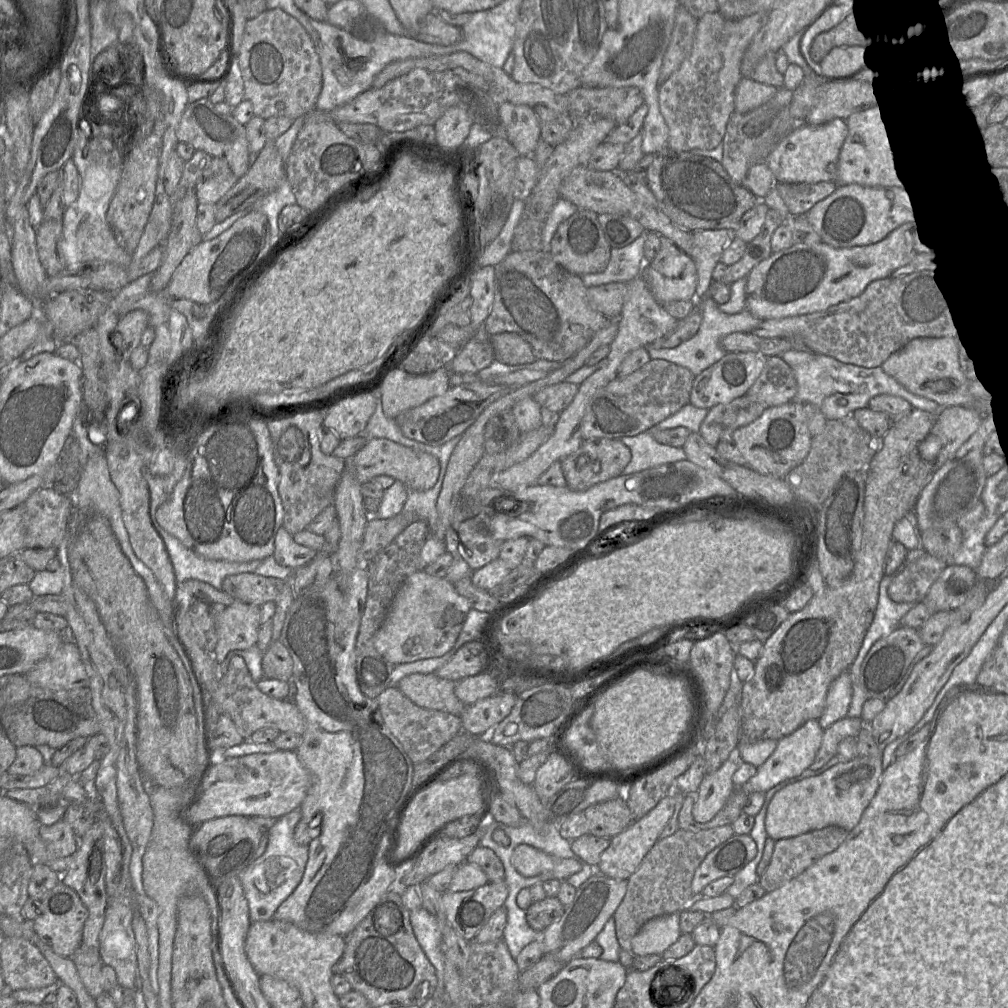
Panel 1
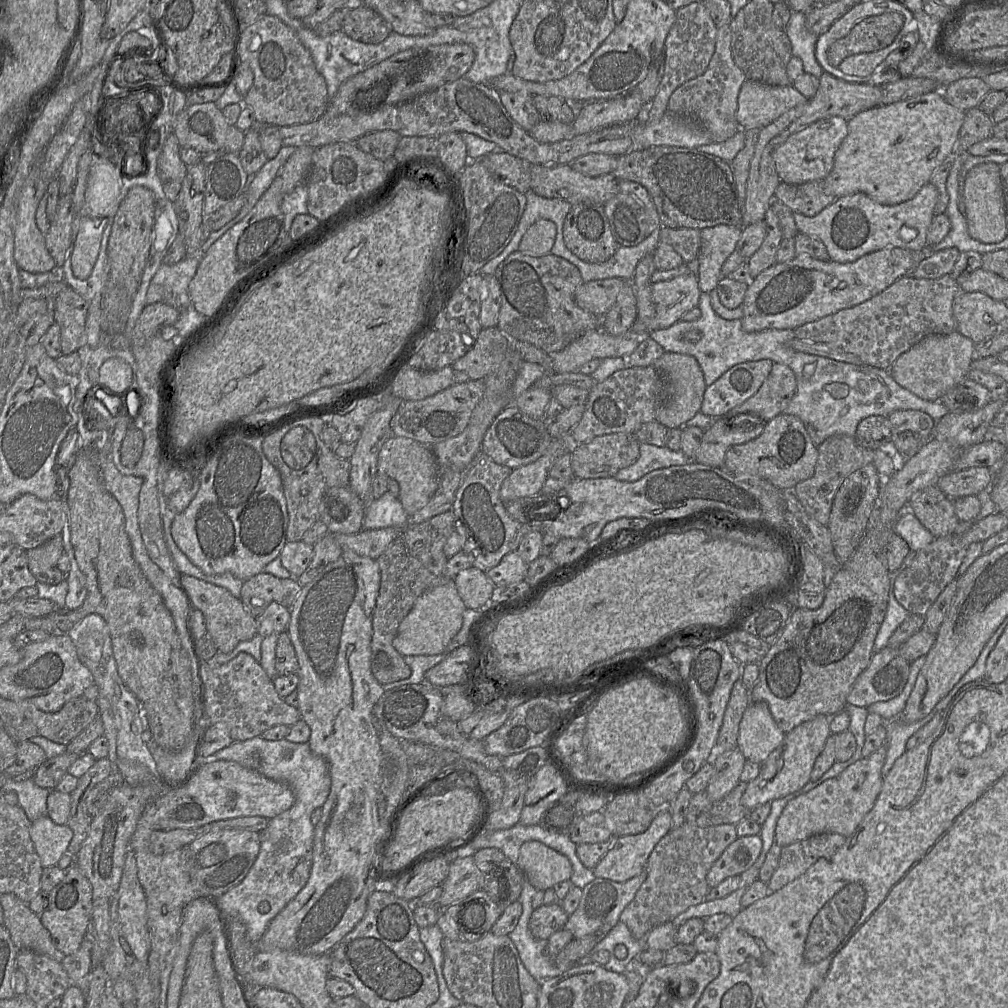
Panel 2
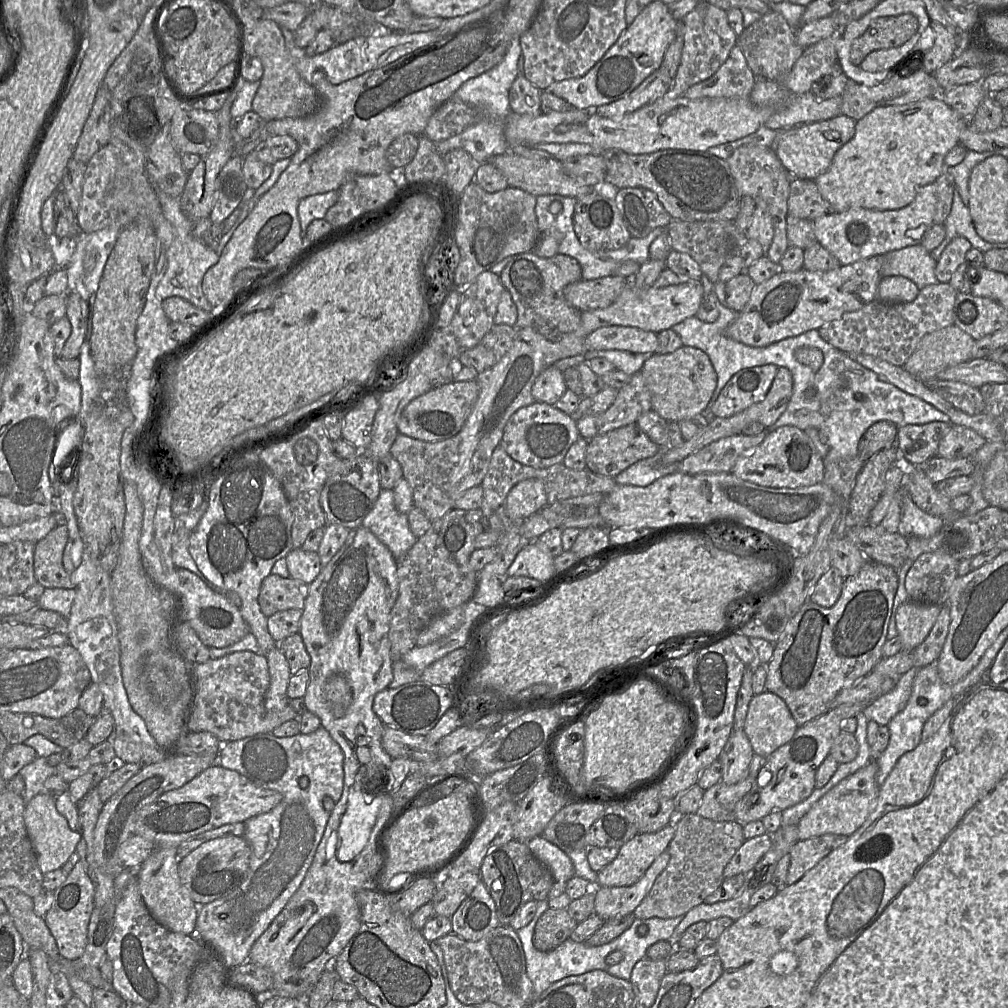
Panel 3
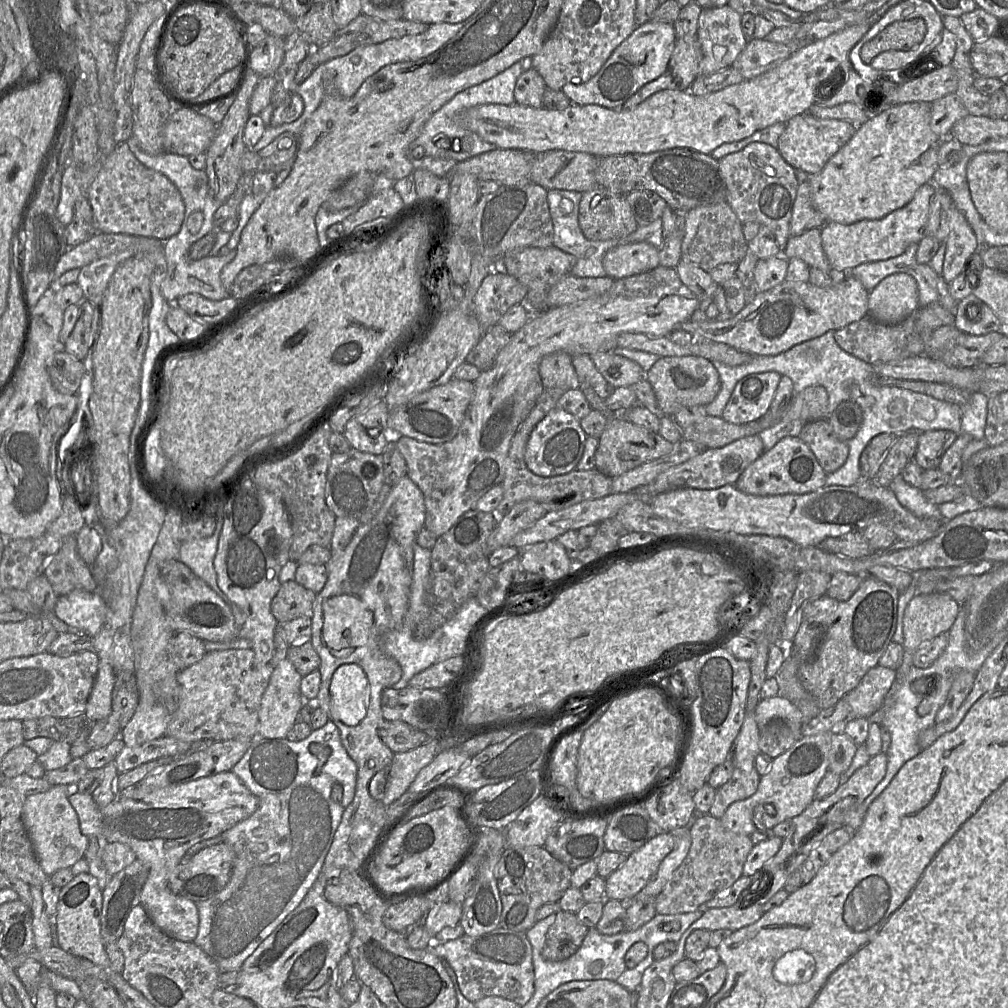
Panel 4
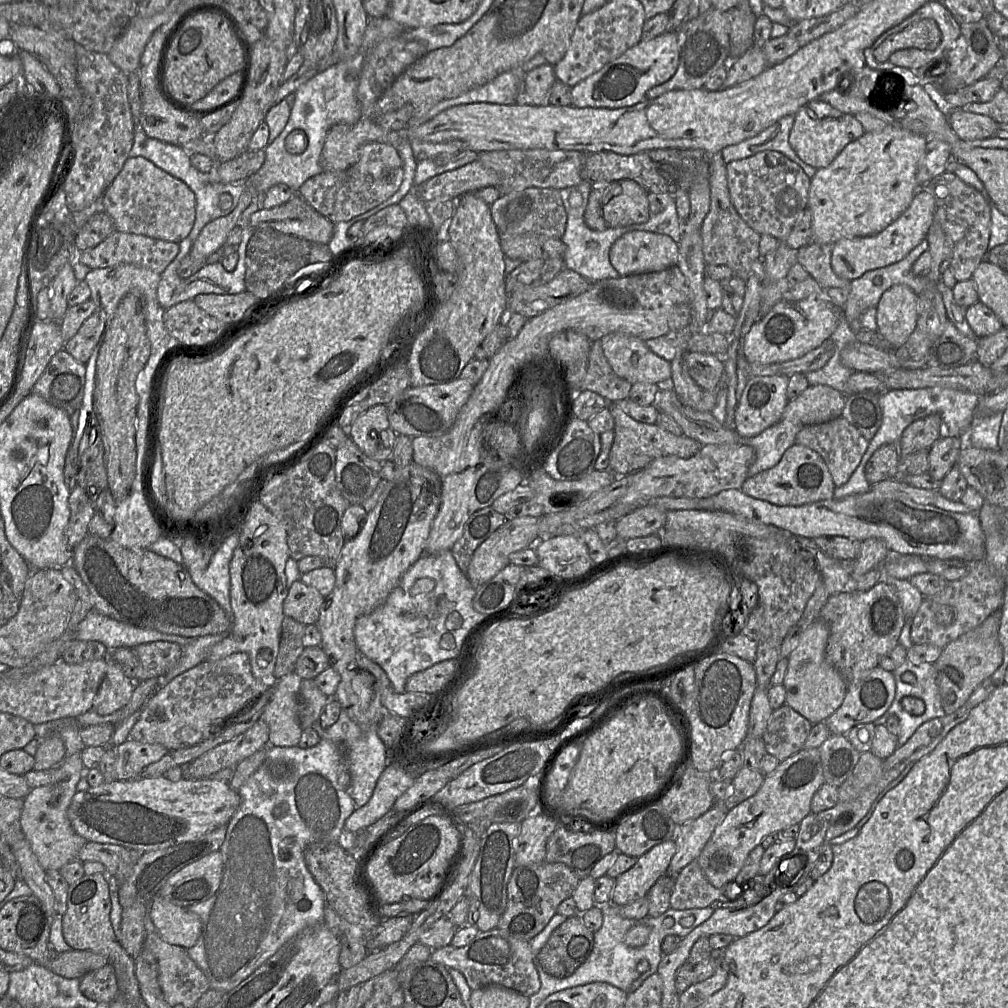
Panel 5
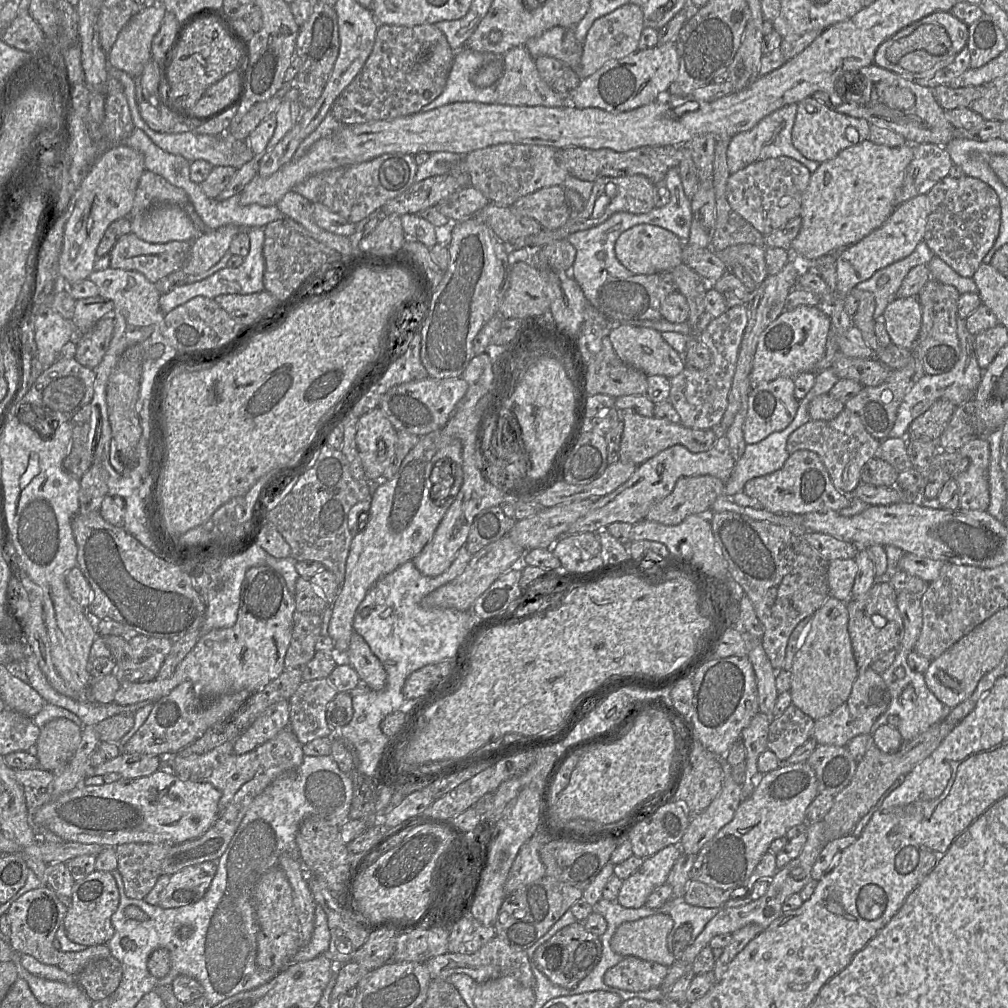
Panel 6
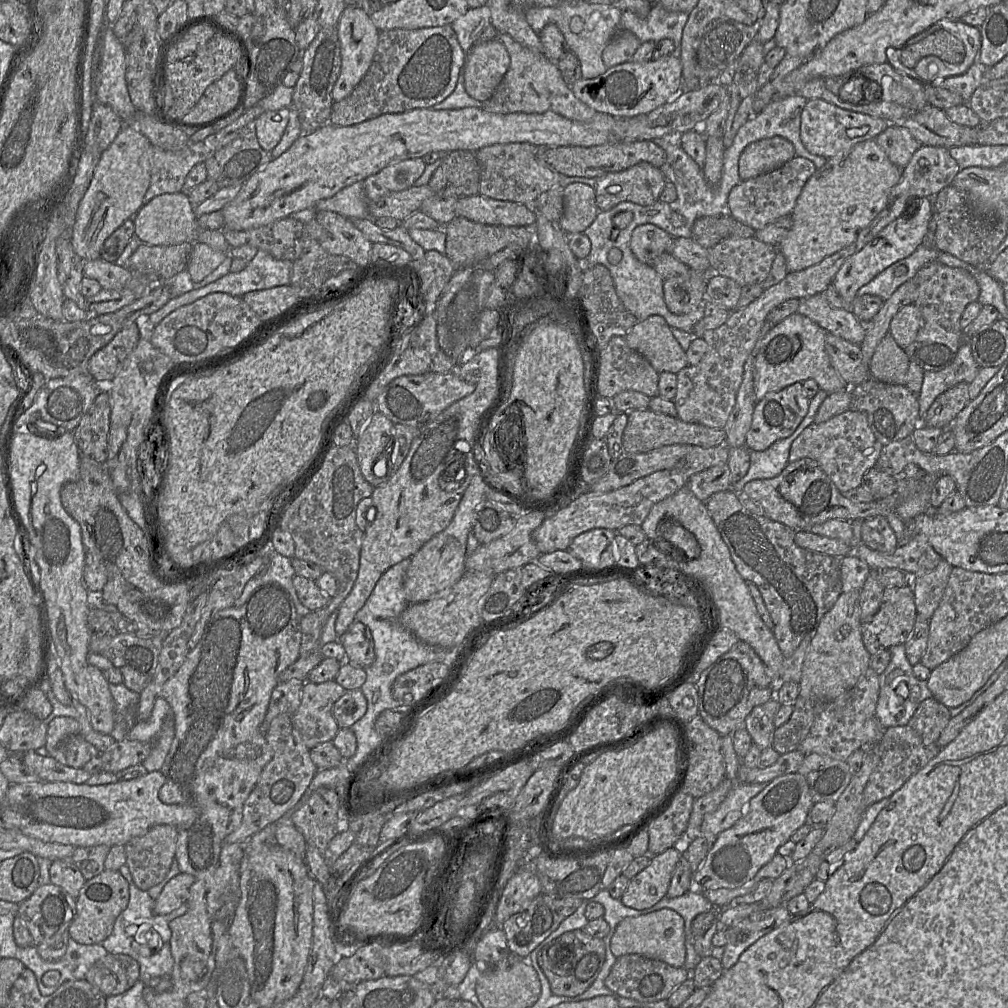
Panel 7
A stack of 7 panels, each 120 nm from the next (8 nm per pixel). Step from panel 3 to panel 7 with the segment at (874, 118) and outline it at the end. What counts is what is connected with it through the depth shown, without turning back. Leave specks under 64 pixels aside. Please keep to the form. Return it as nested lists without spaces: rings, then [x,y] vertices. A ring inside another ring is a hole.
[[[875,139],[866,140],[860,142],[847,151],[841,153],[838,156],[827,159],[826,163],[816,169],[816,172],[807,180],[805,183],[797,201],[796,205],[791,213],[792,218],[792,227],[784,237],[784,239],[778,245],[778,251],[780,251],[786,261],[786,266],[789,272],[800,271],[806,269],[810,266],[820,263],[823,259],[828,256],[835,254],[841,249],[851,245],[857,238],[860,231],[865,229],[875,218],[876,216],[884,209],[888,202],[889,194],[891,190],[899,183],[902,177],[903,169],[900,169],[898,166],[894,165],[884,152],[884,150],[876,143]]]

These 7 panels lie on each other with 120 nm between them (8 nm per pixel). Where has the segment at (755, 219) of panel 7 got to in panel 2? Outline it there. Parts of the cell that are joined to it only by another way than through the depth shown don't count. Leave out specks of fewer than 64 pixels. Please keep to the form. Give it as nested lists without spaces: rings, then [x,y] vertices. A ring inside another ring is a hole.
[[[768,208],[766,212],[765,223],[767,226],[767,235],[763,243],[760,248],[746,260],[749,272],[753,278],[777,262],[776,254],[783,239],[778,216],[770,208]]]

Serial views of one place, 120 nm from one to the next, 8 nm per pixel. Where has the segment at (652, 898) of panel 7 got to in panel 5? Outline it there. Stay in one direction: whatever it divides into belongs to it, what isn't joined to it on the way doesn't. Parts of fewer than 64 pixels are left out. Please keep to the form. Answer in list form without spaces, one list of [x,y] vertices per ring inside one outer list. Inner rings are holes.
[[[668,840],[638,857],[634,866],[615,878],[611,903],[624,906],[646,897],[655,882],[667,872],[675,852],[675,841]]]

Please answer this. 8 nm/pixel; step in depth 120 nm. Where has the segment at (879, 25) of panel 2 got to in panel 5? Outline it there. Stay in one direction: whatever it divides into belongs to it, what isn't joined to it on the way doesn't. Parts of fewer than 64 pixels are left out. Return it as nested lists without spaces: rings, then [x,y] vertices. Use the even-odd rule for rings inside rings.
[[[924,18],[911,23],[902,31],[888,36],[873,52],[878,62],[886,62],[897,50],[916,48],[933,50],[941,41],[941,31],[938,21]]]

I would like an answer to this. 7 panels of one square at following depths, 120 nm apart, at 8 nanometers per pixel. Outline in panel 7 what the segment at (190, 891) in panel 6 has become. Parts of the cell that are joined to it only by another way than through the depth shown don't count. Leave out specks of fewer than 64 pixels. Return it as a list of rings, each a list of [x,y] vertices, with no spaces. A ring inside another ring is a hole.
[[[182,872],[170,879],[154,901],[154,913],[165,915],[187,903],[193,883],[194,877]]]

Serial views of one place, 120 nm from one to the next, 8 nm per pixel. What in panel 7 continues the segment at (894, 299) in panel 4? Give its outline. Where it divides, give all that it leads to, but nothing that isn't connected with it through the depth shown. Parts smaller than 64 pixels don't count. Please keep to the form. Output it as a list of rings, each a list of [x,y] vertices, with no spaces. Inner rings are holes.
[[[912,303],[902,307],[890,322],[889,333],[903,350],[916,338],[921,325],[921,313]]]

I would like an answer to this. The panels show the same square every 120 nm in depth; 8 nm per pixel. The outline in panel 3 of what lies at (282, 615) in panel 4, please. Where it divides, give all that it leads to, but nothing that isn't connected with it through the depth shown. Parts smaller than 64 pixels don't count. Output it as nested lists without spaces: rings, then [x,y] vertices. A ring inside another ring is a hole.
[[[271,573],[262,582],[258,602],[261,611],[268,618],[279,611],[302,611],[308,593],[309,584]]]

